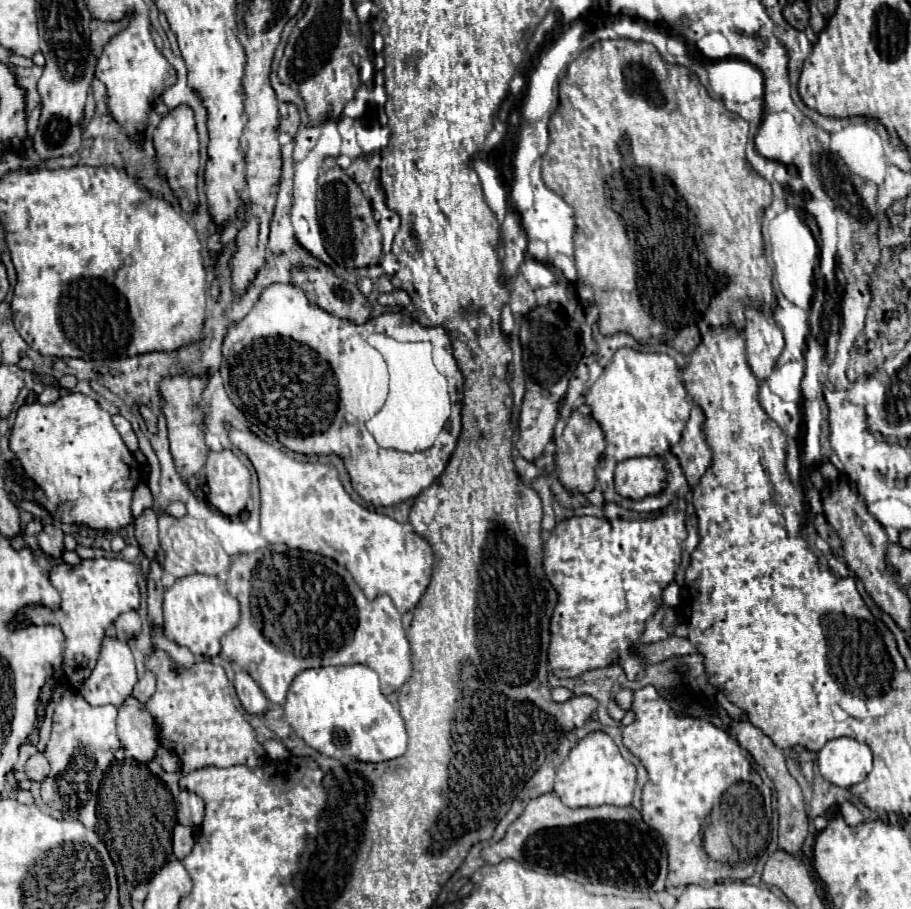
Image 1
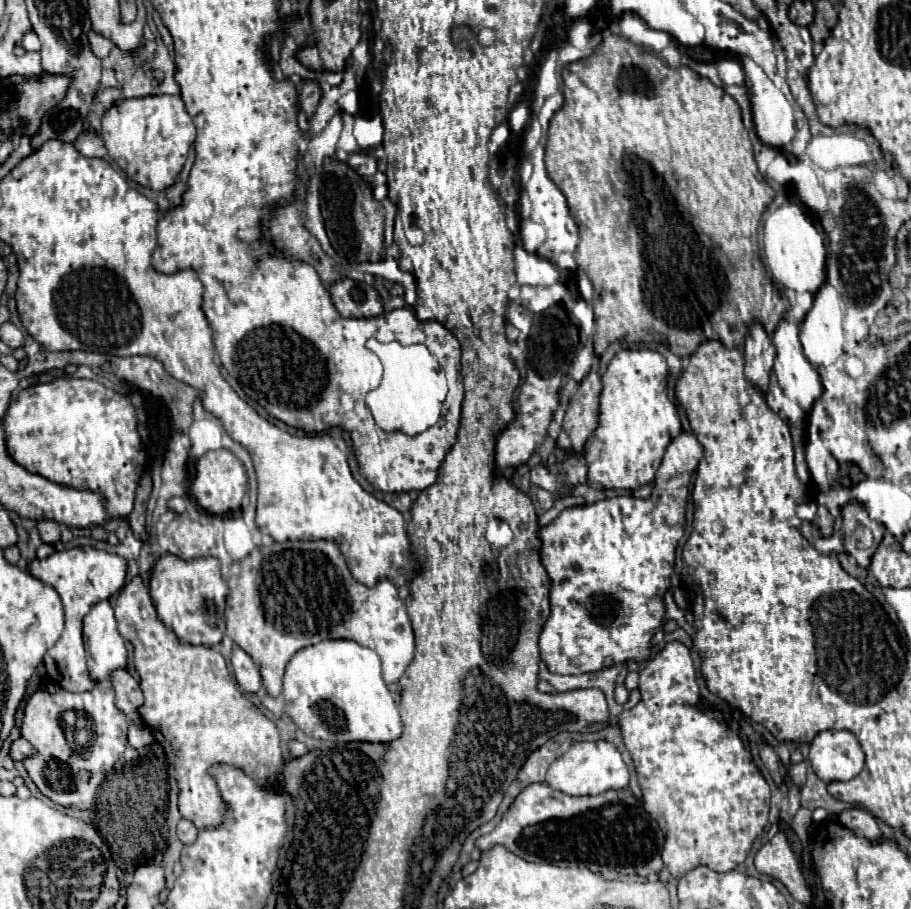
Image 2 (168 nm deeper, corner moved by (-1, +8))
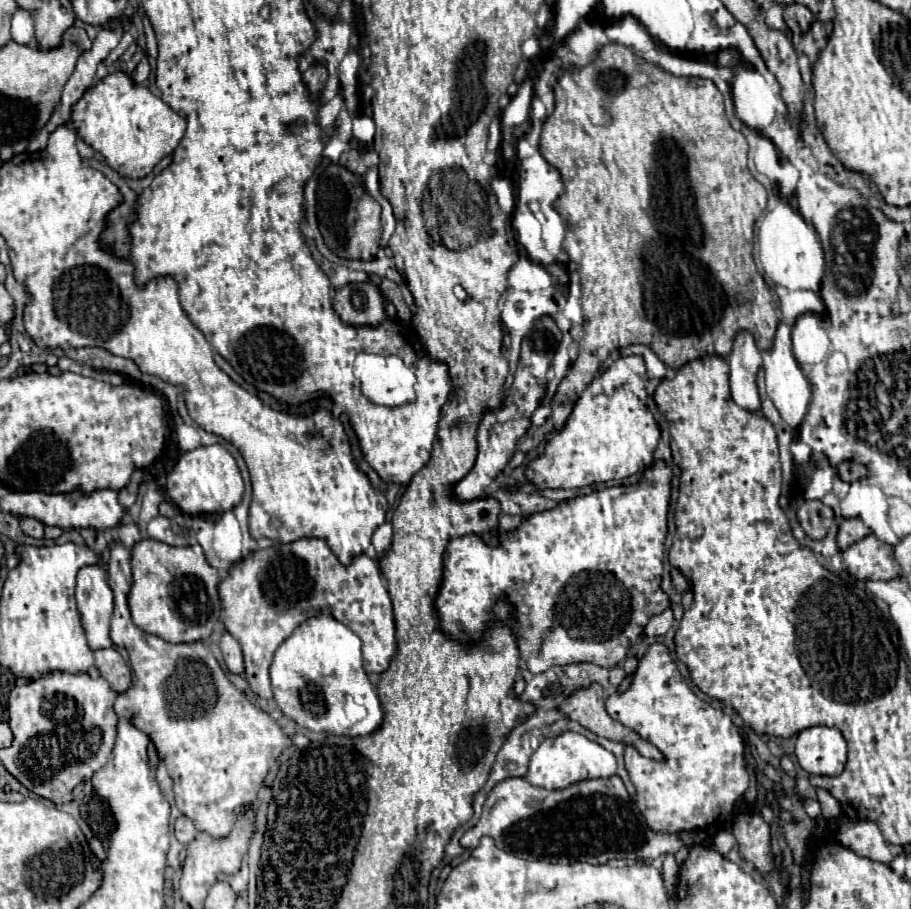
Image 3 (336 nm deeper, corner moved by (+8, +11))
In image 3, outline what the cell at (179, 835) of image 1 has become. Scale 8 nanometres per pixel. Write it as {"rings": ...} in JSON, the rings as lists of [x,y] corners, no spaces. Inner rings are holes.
{"rings":[[[179,816],[177,820],[175,820],[175,838],[181,842],[181,844],[189,844],[193,838],[195,838],[195,834],[197,834],[197,828],[191,824],[191,820],[187,820],[185,816]]]}

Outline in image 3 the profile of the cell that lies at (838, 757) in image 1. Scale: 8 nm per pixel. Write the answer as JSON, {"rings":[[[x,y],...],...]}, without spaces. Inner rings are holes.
{"rings":[[[815,726],[797,736],[799,766],[815,776],[839,776],[847,762],[847,742],[837,728]]]}

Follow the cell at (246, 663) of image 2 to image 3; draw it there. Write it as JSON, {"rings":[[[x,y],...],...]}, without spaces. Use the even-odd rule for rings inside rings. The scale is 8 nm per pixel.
{"rings":[[[223,634],[221,636],[221,642],[219,642],[219,648],[223,652],[223,658],[227,662],[227,668],[231,674],[243,674],[245,672],[245,666],[243,666],[243,652],[237,644],[235,638],[231,638],[231,634]]]}

